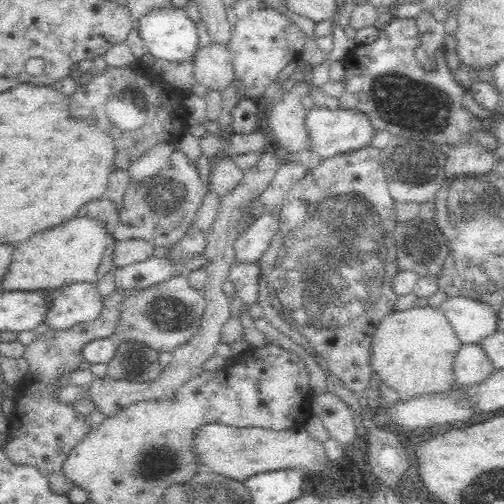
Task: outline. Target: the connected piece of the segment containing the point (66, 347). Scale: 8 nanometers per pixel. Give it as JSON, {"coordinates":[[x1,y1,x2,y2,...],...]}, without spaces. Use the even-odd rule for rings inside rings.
{"coordinates":[[114,290,103,299,100,314,88,322,78,322,68,330,50,328,26,347,23,357,26,358,29,368,23,379,23,384,14,394,14,410,8,416,8,435,10,440,1,448,12,462,26,466,35,466,49,480,49,486,59,494,67,494,76,488,75,483,63,473,63,464,71,450,90,432,88,425,94,425,99,419,78,414,72,409,72,402,64,404,58,402,56,390,60,390,58,380,64,374,84,368,85,358,83,348,93,340,113,337,116,322,118,322,118,308,120,300,130,291]]}

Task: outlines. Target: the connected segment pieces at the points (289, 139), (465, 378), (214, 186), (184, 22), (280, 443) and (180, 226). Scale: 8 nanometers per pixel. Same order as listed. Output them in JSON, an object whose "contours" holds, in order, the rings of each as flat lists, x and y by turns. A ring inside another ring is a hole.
{"contours":[[[289,90,268,112,268,128,289,156,308,152,308,134,304,127,306,112,300,96,289,94]],[[479,343,462,345,455,358,455,377,460,385,480,385,497,370]],[[226,156,210,157,208,162,210,165,210,188,220,198,235,190,242,182,244,170,236,163,234,158]],[[174,6,153,8,138,20,136,27,147,50,156,59,182,62,182,60,190,60,197,53,196,48,200,43,198,42,197,26,186,14,185,9]],[[216,423,200,429,199,436,195,438,195,446,199,454,202,454,204,468,210,468,218,474,238,481,245,481,261,472,300,469,314,482,318,482,324,470,332,471,336,468,335,462,326,455,322,444,323,442,315,440,300,428,276,431,258,427,238,428]],[[176,150,157,174,134,186,134,190,127,190,120,206,120,222,112,233,118,241,140,237,154,247,170,248,188,232,207,194,196,165]]]}

